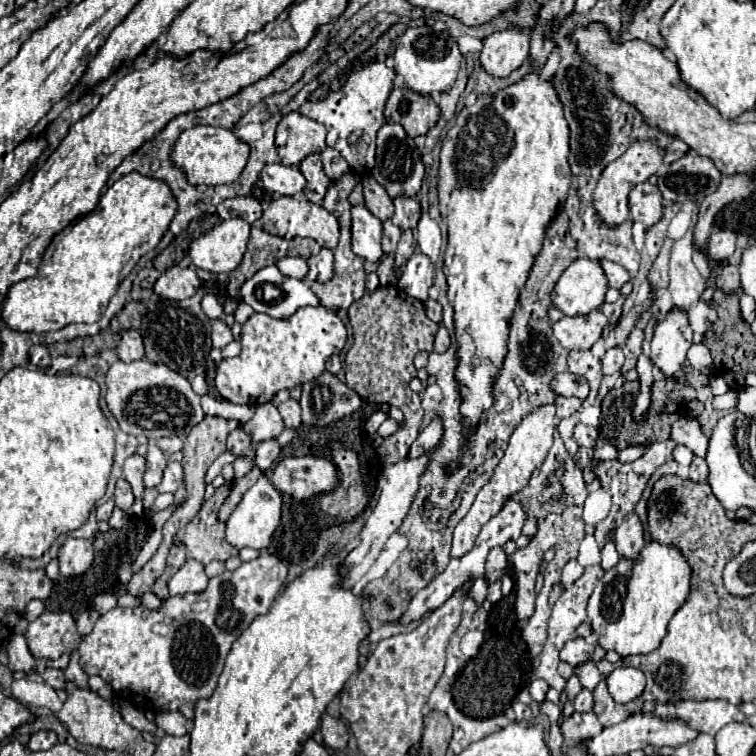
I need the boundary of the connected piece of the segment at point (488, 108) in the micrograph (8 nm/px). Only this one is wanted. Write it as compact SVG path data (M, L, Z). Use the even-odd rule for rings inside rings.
M540 71L534 73L526 73L518 83L500 89L494 95L478 95L476 103L472 107L464 107L458 117L456 123L452 125L452 129L448 129L442 151L440 151L440 181L438 181L438 197L440 197L440 213L442 213L442 221L448 227L448 247L444 253L444 275L448 281L448 301L454 307L454 325L456 325L456 337L458 337L458 367L456 367L456 379L460 383L460 393L462 393L462 415L464 415L464 429L470 431L478 425L478 421L482 419L484 409L488 409L492 405L492 383L494 377L498 373L498 369L502 367L504 355L506 355L506 341L508 341L508 319L512 317L512 311L518 305L518 291L524 285L528 271L534 263L536 253L542 249L542 239L546 233L548 223L552 221L556 209L560 207L560 203L566 199L568 195L568 187L572 181L572 173L570 173L570 165L568 165L568 153L570 153L570 129L564 117L564 107L560 105L560 99L556 97L556 89L552 85L552 79L544 79L540 75Z

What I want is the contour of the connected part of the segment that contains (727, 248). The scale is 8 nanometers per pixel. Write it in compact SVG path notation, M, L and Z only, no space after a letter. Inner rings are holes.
M714 231L708 241L708 255L716 261L726 261L736 251L736 233L734 231Z

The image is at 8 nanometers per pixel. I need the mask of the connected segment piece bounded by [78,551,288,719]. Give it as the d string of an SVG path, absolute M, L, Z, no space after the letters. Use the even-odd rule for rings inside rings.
M260 551L258 559L242 563L236 571L224 571L222 575L212 577L204 593L186 593L170 597L162 603L158 611L150 611L142 605L134 609L114 607L96 621L92 633L82 637L82 643L78 647L80 667L86 675L100 675L114 689L116 697L132 703L142 711L180 711L186 719L192 719L194 703L198 699L210 697L216 689L230 645L240 637L240 633L252 623L256 615L262 615L270 609L286 581L286 575L288 567L284 565L284 561L270 555L268 551Z

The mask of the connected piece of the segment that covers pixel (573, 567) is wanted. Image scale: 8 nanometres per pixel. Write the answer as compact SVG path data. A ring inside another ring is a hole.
M576 559L568 561L568 563L564 565L564 569L562 569L562 585L564 585L564 587L570 587L582 573L584 573L584 569L578 565Z

